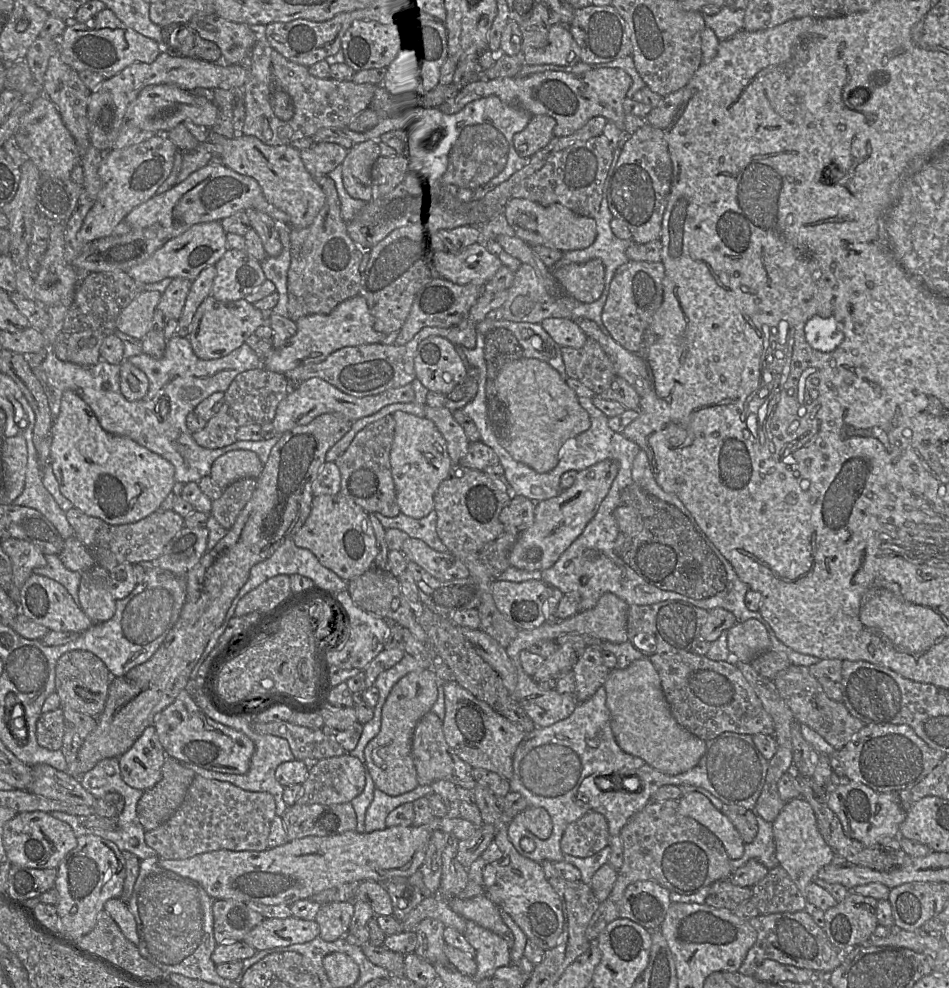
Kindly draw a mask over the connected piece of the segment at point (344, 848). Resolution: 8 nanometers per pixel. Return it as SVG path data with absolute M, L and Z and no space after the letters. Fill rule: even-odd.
M434 818L427 824L415 826L392 826L370 833L347 831L332 836L307 836L288 841L284 845L264 851L216 850L195 855L187 859L160 859L159 866L184 879L198 883L214 900L236 900L243 903L258 902L265 905L291 906L299 900L349 882L371 880L385 883L393 878L408 878L422 866L428 842L432 833L441 830L452 834L458 840L470 837L477 826L468 820L458 818Z

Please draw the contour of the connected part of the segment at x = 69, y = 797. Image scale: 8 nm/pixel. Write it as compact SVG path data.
M36 764L32 769L30 792L52 800L93 807L96 798L73 777L47 764Z

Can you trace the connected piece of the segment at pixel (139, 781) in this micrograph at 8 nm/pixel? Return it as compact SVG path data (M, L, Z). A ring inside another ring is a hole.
M148 726L132 747L119 757L122 779L131 787L145 791L162 778L166 752L155 727Z

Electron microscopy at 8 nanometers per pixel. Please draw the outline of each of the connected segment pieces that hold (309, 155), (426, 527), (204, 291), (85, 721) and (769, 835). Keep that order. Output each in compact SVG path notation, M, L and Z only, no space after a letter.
M318 143L300 150L300 157L313 178L327 176L338 165L342 164L348 149L336 143Z
M434 510L421 519L414 519L402 513L393 518L385 517L379 513L375 513L374 515L385 530L390 528L401 530L406 533L408 537L420 539L427 546L438 552L448 552L448 549L437 535L437 514Z
M215 266L202 270L198 277L191 282L191 287L186 298L184 309L178 319L176 335L187 337L193 316L205 298L211 295L211 289L216 276Z
M62 708L64 714L64 736L61 751L67 764L77 759L78 751L86 737L96 728L97 717Z
M756 814L755 816L758 823L757 835L751 843L744 845L742 857L735 860L730 859L732 872L744 865L750 859L760 862L769 870L779 865L776 858L776 846L772 823L765 821Z

